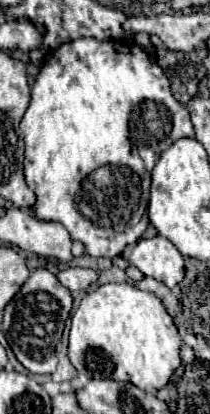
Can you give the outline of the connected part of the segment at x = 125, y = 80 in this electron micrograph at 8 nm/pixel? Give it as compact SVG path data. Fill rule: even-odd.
M77 39L77 41L65 43L59 49L55 49L47 57L45 65L41 67L41 71L39 71L39 75L35 79L35 85L31 89L29 107L27 107L25 117L21 121L21 133L23 133L23 139L25 139L25 179L27 179L27 185L37 195L35 217L39 221L53 221L53 223L65 225L65 229L69 229L69 235L73 237L73 241L81 241L85 245L85 253L87 255L91 255L91 257L115 257L127 245L137 243L139 237L143 235L143 231L147 229L147 225L141 225L141 221L147 215L147 203L149 203L149 173L147 171L153 169L153 165L159 159L159 155L167 147L171 147L177 139L191 137L193 135L193 125L191 125L191 119L189 119L189 113L187 113L185 105L181 105L179 101L175 101L175 97L171 93L171 87L169 87L169 79L165 77L163 69L149 57L149 53L143 47L135 45L133 41ZM81 217L85 217L89 221L89 225L81 225Z

